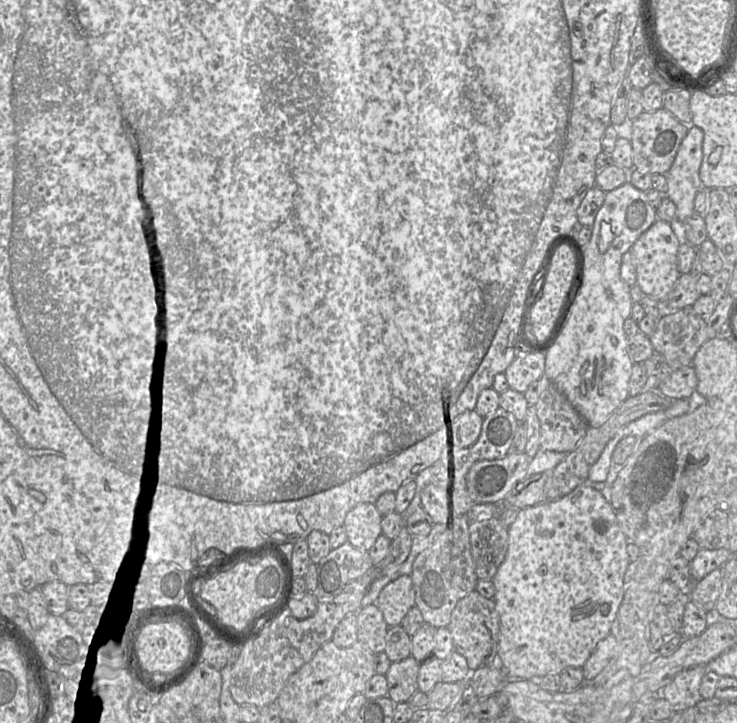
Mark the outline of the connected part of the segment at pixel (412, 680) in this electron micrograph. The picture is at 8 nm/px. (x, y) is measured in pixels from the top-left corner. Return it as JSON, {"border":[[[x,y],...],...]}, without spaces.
{"border":[[[407,657],[391,662],[384,674],[387,681],[387,696],[394,703],[406,702],[417,691],[416,677],[420,663]]]}

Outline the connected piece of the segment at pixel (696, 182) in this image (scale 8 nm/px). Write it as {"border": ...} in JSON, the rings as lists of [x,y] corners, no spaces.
{"border":[[[698,127],[689,128],[681,142],[674,162],[665,174],[666,196],[676,206],[676,219],[685,222],[694,216],[694,199],[704,189],[699,176],[702,163],[704,133]]]}

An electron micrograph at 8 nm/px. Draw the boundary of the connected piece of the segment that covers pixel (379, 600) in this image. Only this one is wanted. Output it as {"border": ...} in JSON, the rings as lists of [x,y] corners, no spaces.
{"border":[[[402,575],[389,582],[380,590],[374,603],[387,626],[399,625],[403,614],[415,606],[410,576]]]}

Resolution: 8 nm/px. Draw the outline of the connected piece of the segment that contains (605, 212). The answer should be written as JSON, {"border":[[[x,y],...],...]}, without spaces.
{"border":[[[626,182],[606,192],[603,205],[597,212],[591,227],[591,238],[582,246],[584,271],[581,289],[571,307],[562,333],[551,349],[544,353],[544,376],[566,396],[589,427],[606,423],[618,407],[630,397],[629,379],[635,363],[628,354],[628,339],[624,332],[624,322],[630,318],[633,302],[629,293],[630,287],[620,277],[621,259],[656,220],[656,208],[649,202],[644,192],[630,183]]]}

